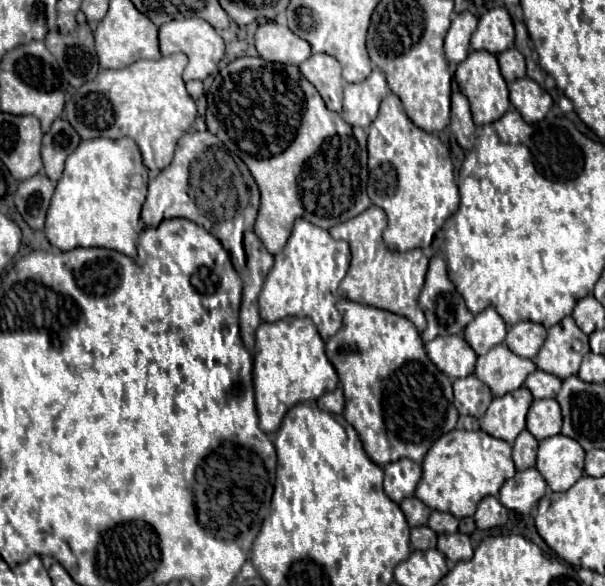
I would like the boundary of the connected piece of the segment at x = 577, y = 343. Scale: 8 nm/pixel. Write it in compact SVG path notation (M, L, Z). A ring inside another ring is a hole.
M564 317L548 329L546 343L534 361L538 369L566 379L578 373L580 361L588 351L588 335L578 329L572 317Z

